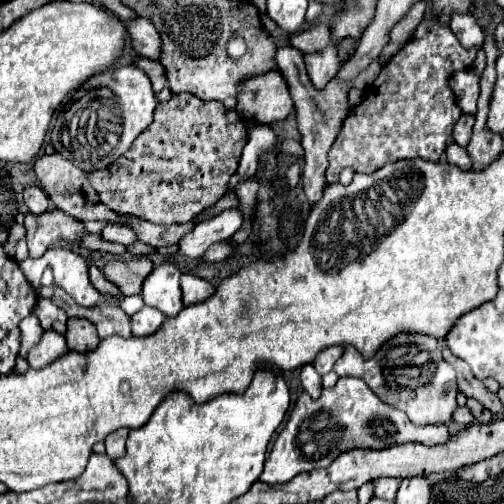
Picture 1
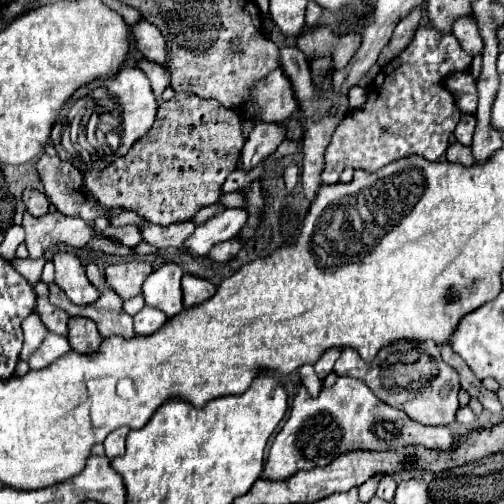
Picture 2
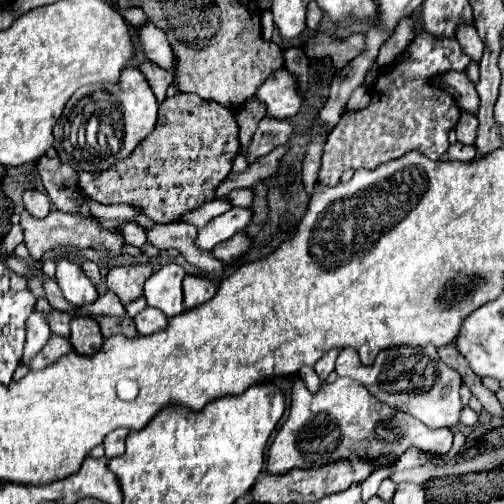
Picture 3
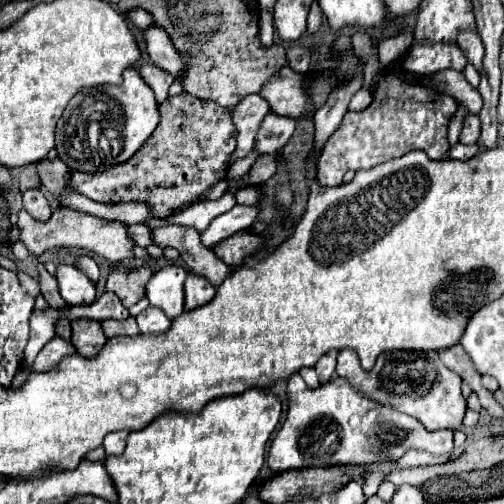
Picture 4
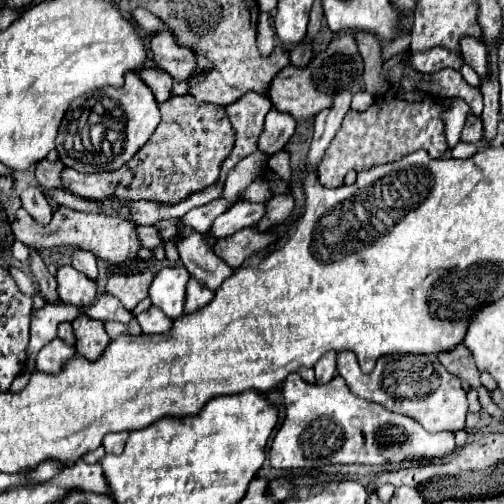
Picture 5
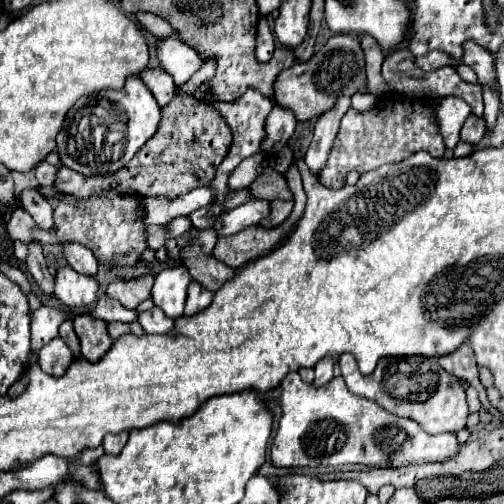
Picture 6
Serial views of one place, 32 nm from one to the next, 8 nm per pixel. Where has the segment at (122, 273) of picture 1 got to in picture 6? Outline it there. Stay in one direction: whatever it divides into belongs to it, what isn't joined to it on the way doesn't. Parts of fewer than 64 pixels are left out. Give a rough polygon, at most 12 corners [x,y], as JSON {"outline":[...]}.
{"outline":[[154,276],[110,282],[106,294],[126,308],[152,296]]}

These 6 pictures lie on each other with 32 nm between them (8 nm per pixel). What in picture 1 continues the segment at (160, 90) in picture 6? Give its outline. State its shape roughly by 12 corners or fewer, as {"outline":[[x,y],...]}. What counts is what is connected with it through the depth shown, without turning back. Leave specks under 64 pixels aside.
{"outline":[[148,58],[134,64],[148,74],[156,94],[168,84],[164,66]]}

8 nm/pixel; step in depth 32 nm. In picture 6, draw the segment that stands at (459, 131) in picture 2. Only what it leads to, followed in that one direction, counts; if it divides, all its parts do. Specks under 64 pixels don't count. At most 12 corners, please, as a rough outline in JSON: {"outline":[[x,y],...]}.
{"outline":[[474,114],[468,116],[460,138],[478,144],[486,134],[486,124]]}

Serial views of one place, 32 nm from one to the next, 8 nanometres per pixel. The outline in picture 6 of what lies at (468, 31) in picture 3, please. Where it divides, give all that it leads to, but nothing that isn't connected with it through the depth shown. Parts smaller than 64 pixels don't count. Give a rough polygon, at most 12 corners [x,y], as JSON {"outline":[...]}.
{"outline":[[464,44],[468,64],[480,86],[496,88],[494,56]]}

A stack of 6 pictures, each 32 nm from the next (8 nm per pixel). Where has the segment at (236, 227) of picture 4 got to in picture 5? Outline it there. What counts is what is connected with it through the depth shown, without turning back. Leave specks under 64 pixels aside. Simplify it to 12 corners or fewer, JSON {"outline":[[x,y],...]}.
{"outline":[[238,202],[214,220],[210,234],[226,238],[258,224],[264,202]]}

